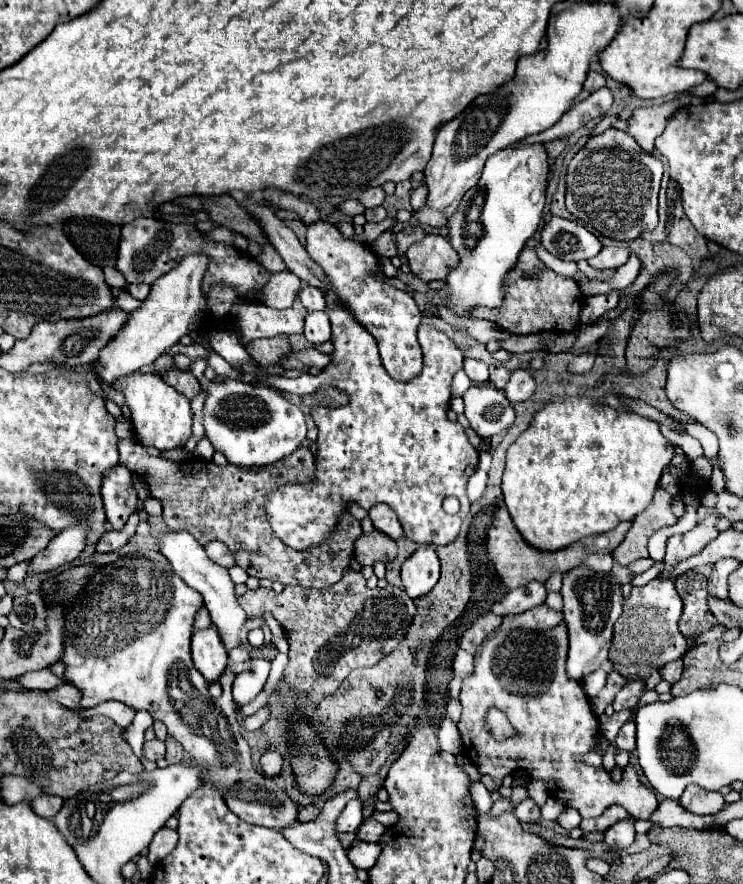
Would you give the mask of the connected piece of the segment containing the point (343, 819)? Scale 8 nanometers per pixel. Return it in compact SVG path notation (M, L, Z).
M350 800L348 806L342 810L342 814L336 820L336 832L356 832L362 822L362 800Z

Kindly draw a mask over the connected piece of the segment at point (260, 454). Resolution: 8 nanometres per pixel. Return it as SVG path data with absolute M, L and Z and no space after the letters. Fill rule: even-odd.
M202 358L192 360L190 372L208 390L204 404L206 436L216 450L224 452L230 464L244 468L268 466L292 454L300 444L306 442L304 414L294 404L290 404L278 390L254 388L252 384L242 384L238 380L214 384L202 374Z

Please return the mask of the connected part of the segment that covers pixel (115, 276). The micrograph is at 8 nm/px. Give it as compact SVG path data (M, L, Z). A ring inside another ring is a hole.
M104 268L104 274L106 274L106 282L110 288L124 288L126 286L126 280L124 276L116 270L116 268Z

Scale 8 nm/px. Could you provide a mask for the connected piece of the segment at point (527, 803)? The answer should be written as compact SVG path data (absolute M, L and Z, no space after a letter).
M532 798L520 802L514 810L514 816L518 818L520 824L534 824L534 822L540 822L540 808L534 804Z

